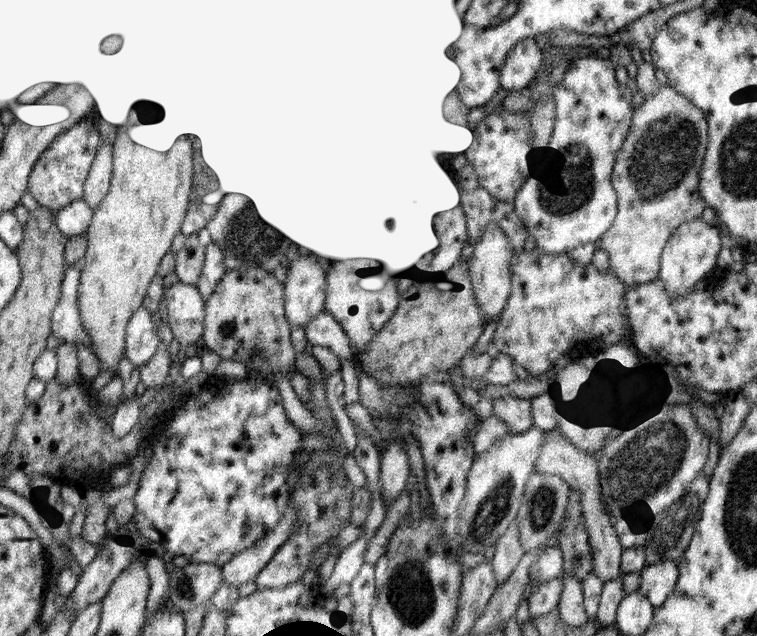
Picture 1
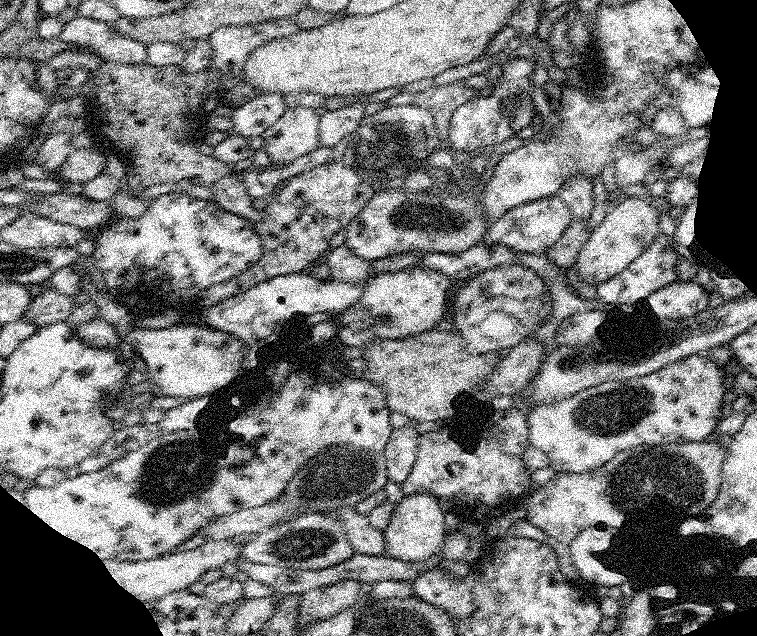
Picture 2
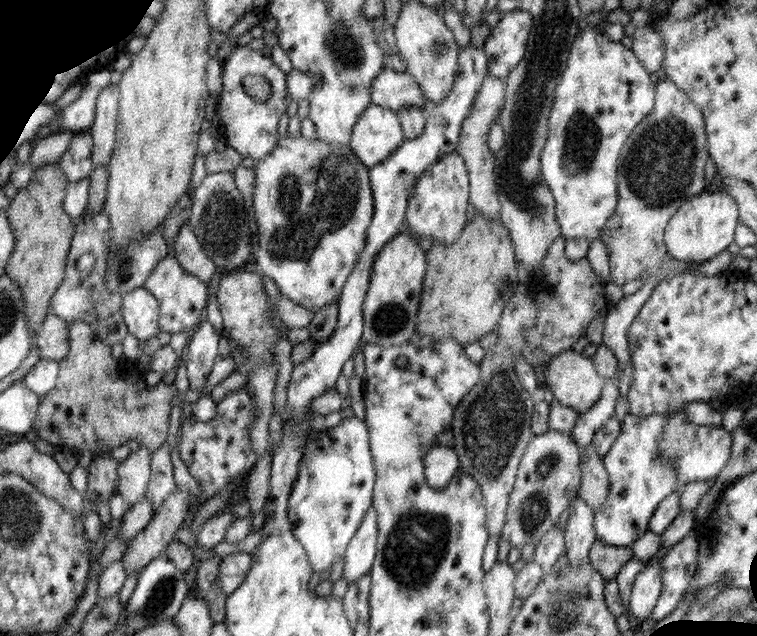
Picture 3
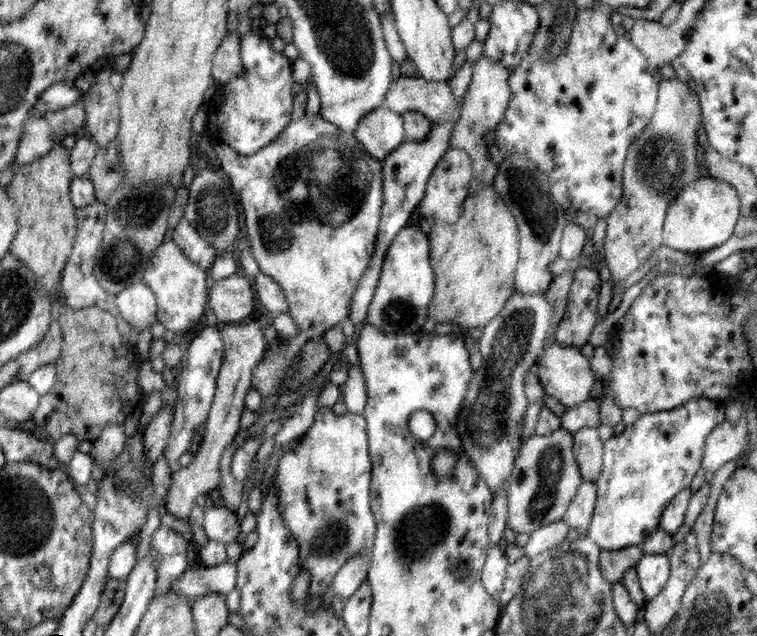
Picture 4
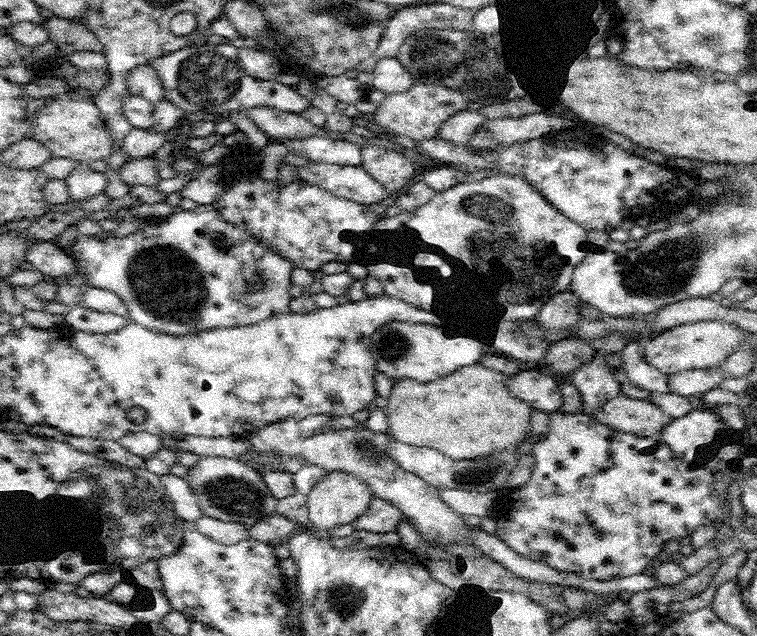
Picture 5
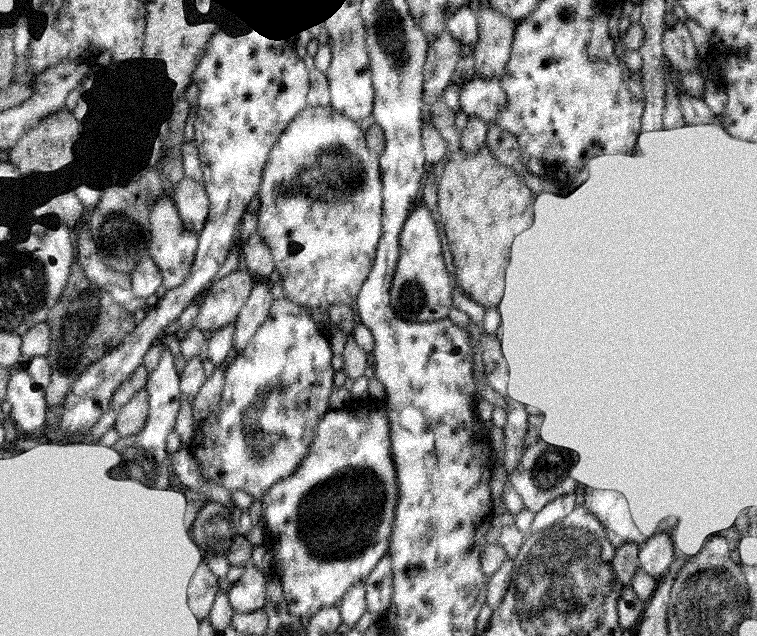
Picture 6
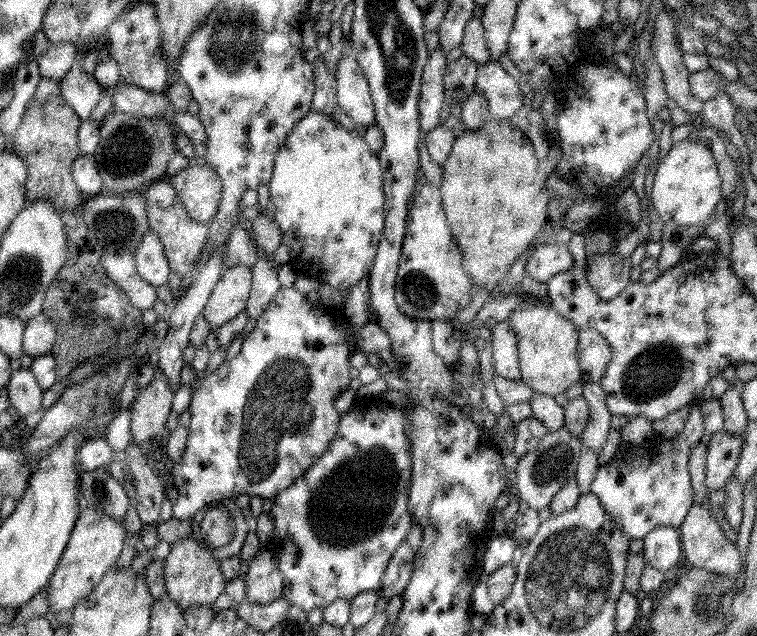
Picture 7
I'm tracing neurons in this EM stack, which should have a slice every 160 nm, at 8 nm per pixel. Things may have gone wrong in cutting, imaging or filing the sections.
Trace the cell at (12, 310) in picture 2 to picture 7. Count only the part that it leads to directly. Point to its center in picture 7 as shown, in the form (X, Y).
(265, 583)

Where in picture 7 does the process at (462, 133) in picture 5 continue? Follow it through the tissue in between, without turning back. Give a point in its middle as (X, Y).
(200, 189)

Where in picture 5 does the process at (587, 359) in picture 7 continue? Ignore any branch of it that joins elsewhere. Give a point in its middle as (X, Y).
(381, 517)

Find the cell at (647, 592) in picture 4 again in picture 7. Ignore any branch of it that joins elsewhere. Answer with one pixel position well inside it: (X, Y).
(662, 549)

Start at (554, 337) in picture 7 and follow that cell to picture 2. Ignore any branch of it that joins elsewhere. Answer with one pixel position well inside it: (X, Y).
(417, 533)

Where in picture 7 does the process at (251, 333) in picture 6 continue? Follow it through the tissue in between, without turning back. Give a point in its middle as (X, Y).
(267, 287)

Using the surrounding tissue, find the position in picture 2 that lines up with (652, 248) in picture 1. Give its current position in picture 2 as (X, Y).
(575, 521)

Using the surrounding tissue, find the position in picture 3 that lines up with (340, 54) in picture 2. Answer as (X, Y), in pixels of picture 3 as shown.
(130, 221)

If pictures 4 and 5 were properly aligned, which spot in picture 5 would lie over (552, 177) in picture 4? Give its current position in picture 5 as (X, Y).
(528, 484)

